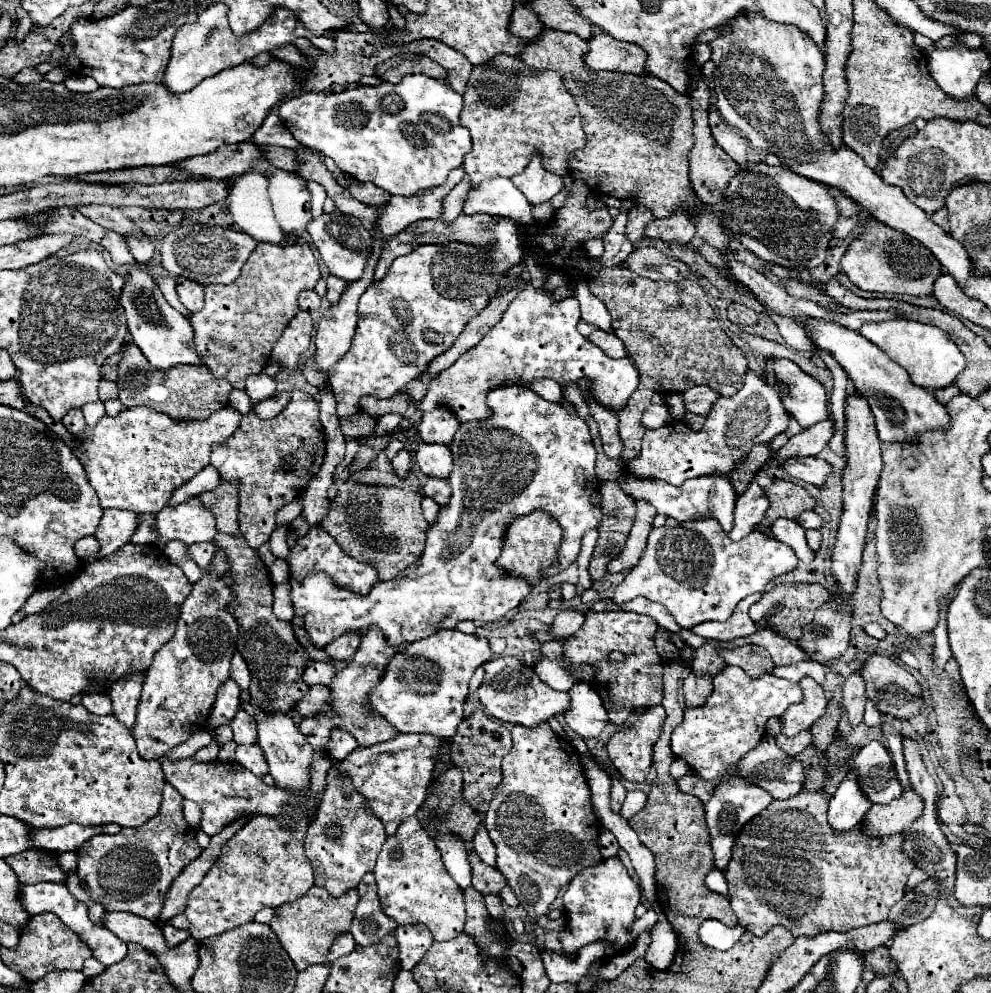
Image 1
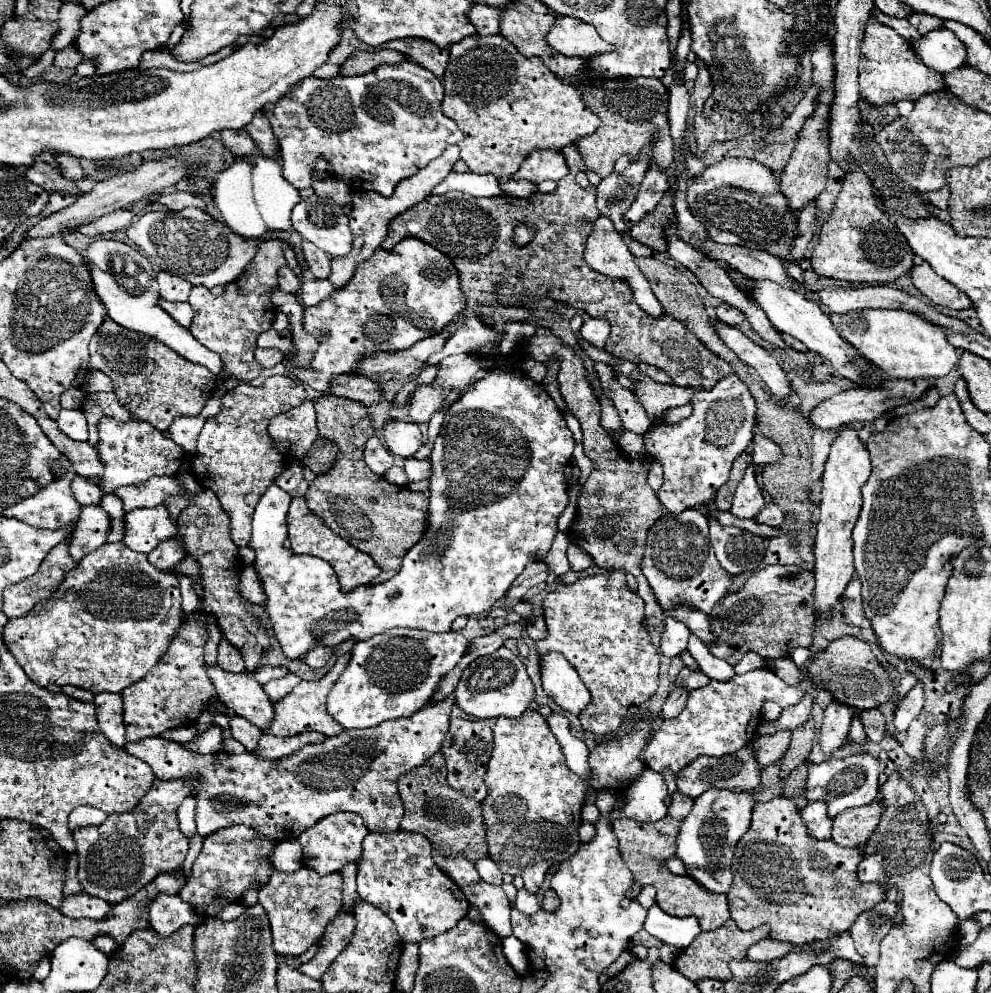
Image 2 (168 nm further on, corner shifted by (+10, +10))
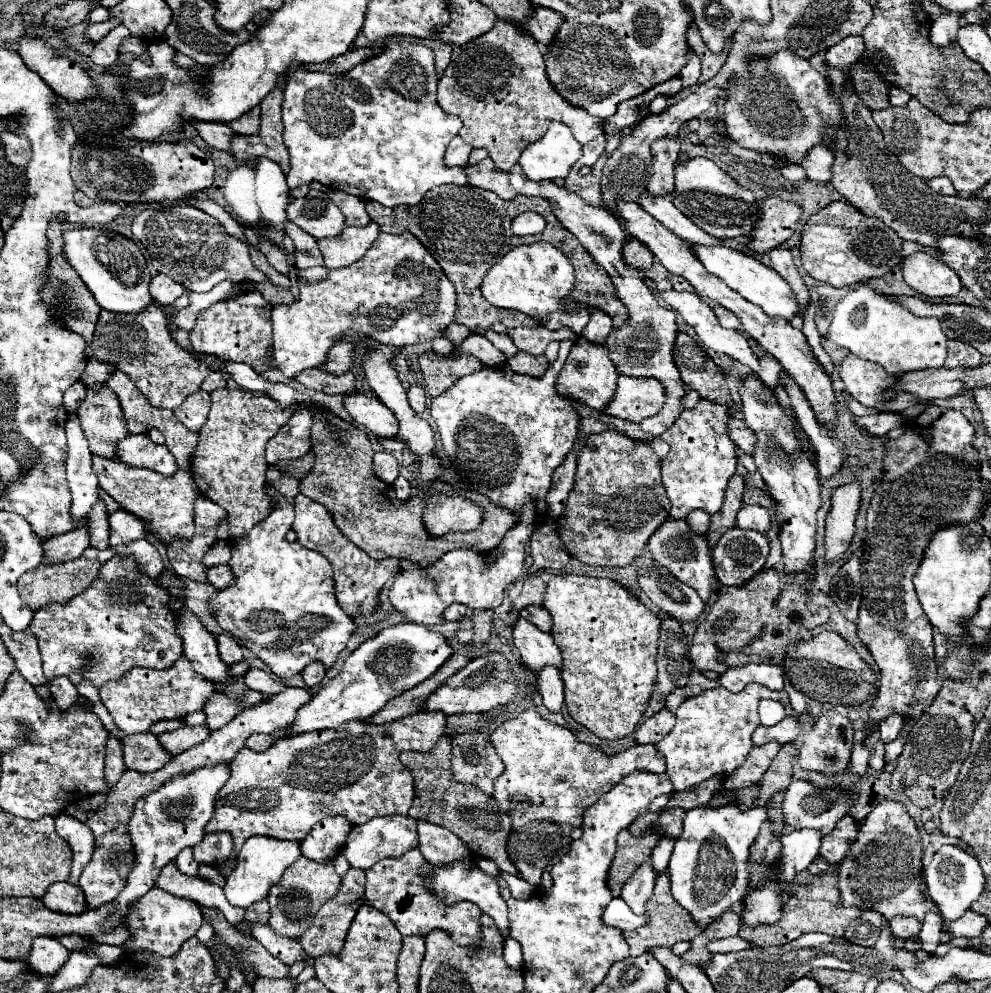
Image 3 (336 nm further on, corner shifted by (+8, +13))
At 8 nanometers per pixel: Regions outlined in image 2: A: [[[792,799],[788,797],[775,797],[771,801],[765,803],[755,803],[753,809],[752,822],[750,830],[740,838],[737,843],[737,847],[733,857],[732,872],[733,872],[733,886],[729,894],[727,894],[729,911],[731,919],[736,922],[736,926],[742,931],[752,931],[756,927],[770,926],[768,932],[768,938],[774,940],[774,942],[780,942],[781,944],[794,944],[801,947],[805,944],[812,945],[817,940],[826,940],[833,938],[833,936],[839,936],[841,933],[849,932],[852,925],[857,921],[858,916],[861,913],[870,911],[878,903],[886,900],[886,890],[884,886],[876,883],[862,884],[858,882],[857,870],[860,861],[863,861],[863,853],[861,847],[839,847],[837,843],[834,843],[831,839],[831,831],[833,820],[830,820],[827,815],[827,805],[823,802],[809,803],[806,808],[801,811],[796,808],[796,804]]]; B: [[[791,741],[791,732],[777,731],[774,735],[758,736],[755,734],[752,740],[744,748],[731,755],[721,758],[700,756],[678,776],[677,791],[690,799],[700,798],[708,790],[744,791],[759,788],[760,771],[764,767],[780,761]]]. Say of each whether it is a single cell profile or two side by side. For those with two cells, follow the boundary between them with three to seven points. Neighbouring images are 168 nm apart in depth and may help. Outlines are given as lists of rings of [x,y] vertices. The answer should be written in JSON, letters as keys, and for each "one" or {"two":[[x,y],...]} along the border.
{"A":{"two":[[800,811],[801,821],[806,832],[811,837],[830,839]]},"B":{"two":[[758,736],[752,743],[752,753],[755,764],[760,770]]}}

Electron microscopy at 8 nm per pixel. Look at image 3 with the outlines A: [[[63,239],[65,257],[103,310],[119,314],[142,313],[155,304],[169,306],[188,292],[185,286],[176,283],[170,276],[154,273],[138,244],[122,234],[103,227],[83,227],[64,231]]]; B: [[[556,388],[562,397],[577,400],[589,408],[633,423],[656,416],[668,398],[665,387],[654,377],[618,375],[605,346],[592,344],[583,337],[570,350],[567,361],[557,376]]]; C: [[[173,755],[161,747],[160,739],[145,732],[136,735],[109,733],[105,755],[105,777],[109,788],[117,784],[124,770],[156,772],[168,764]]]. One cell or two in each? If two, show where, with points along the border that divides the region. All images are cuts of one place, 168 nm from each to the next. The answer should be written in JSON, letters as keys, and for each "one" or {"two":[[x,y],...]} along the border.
{"A":{"two":[[154,273],[149,282],[149,294],[156,303]]},"B":{"two":[[619,375],[616,380],[616,389],[603,410]]},"C":{"two":[[119,736],[123,752],[122,761],[127,768]]}}

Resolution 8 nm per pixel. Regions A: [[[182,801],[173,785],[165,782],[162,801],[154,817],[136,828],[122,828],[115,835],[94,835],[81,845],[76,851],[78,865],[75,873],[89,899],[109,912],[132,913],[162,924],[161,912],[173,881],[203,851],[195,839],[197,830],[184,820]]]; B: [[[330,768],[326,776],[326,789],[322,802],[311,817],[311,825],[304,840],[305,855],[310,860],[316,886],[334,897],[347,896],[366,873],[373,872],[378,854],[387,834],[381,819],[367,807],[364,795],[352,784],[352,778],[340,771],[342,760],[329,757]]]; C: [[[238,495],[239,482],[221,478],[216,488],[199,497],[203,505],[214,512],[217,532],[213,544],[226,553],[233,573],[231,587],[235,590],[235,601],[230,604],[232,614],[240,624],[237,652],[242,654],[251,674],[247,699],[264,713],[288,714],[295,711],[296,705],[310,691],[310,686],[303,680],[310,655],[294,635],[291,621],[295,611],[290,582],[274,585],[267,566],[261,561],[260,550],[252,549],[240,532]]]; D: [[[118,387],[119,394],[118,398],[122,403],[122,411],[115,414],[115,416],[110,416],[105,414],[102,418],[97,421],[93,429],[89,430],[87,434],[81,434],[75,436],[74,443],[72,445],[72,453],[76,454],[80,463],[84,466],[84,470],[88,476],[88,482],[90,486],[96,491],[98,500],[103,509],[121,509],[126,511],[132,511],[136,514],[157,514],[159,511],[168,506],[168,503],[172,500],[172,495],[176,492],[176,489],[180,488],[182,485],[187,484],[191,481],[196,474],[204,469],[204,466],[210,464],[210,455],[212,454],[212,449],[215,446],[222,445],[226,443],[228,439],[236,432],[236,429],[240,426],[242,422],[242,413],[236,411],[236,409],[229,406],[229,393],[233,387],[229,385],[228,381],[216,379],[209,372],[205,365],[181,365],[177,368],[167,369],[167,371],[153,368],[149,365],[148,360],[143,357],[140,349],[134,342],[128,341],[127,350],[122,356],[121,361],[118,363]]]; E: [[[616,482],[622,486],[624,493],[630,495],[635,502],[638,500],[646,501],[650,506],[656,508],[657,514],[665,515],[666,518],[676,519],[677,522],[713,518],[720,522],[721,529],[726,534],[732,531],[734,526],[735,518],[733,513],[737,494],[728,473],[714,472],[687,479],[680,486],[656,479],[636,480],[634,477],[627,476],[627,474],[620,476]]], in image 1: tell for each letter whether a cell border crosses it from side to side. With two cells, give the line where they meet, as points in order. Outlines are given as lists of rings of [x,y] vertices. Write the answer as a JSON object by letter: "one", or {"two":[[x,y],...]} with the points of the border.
{"A":"one","B":"one","C":{"two":[[275,585],[272,588],[272,612],[278,618],[290,622]]},"D":{"two":[[228,406],[202,419],[173,418],[147,405],[123,408]]},"E":"one"}

